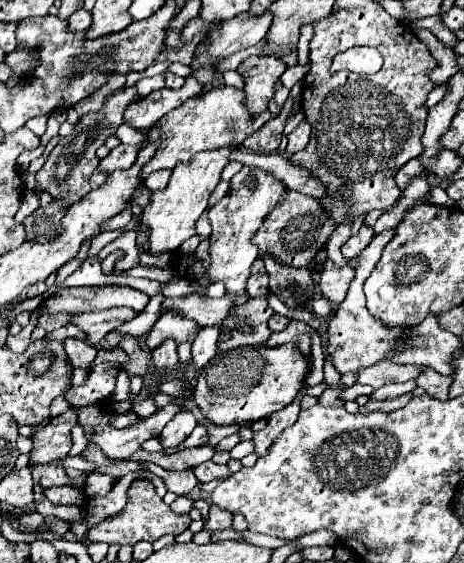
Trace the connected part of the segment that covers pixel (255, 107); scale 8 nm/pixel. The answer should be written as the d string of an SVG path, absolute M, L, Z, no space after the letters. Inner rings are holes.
M248 57L238 73L246 81L246 97L250 115L260 115L268 109L268 103L274 99L274 85L286 65L278 57Z

